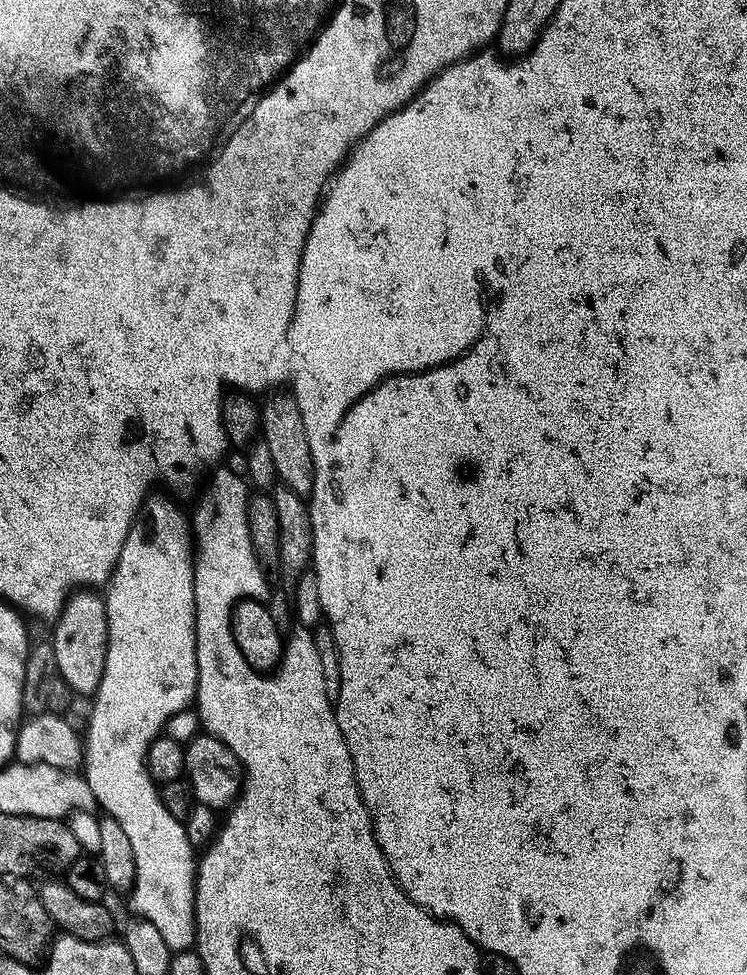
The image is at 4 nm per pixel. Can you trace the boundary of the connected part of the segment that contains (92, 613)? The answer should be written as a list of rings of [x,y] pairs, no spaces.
[[[96,590],[73,591],[54,618],[52,626],[50,641],[59,679],[65,680],[77,697],[91,697],[100,685],[108,649],[108,619],[103,595]]]

